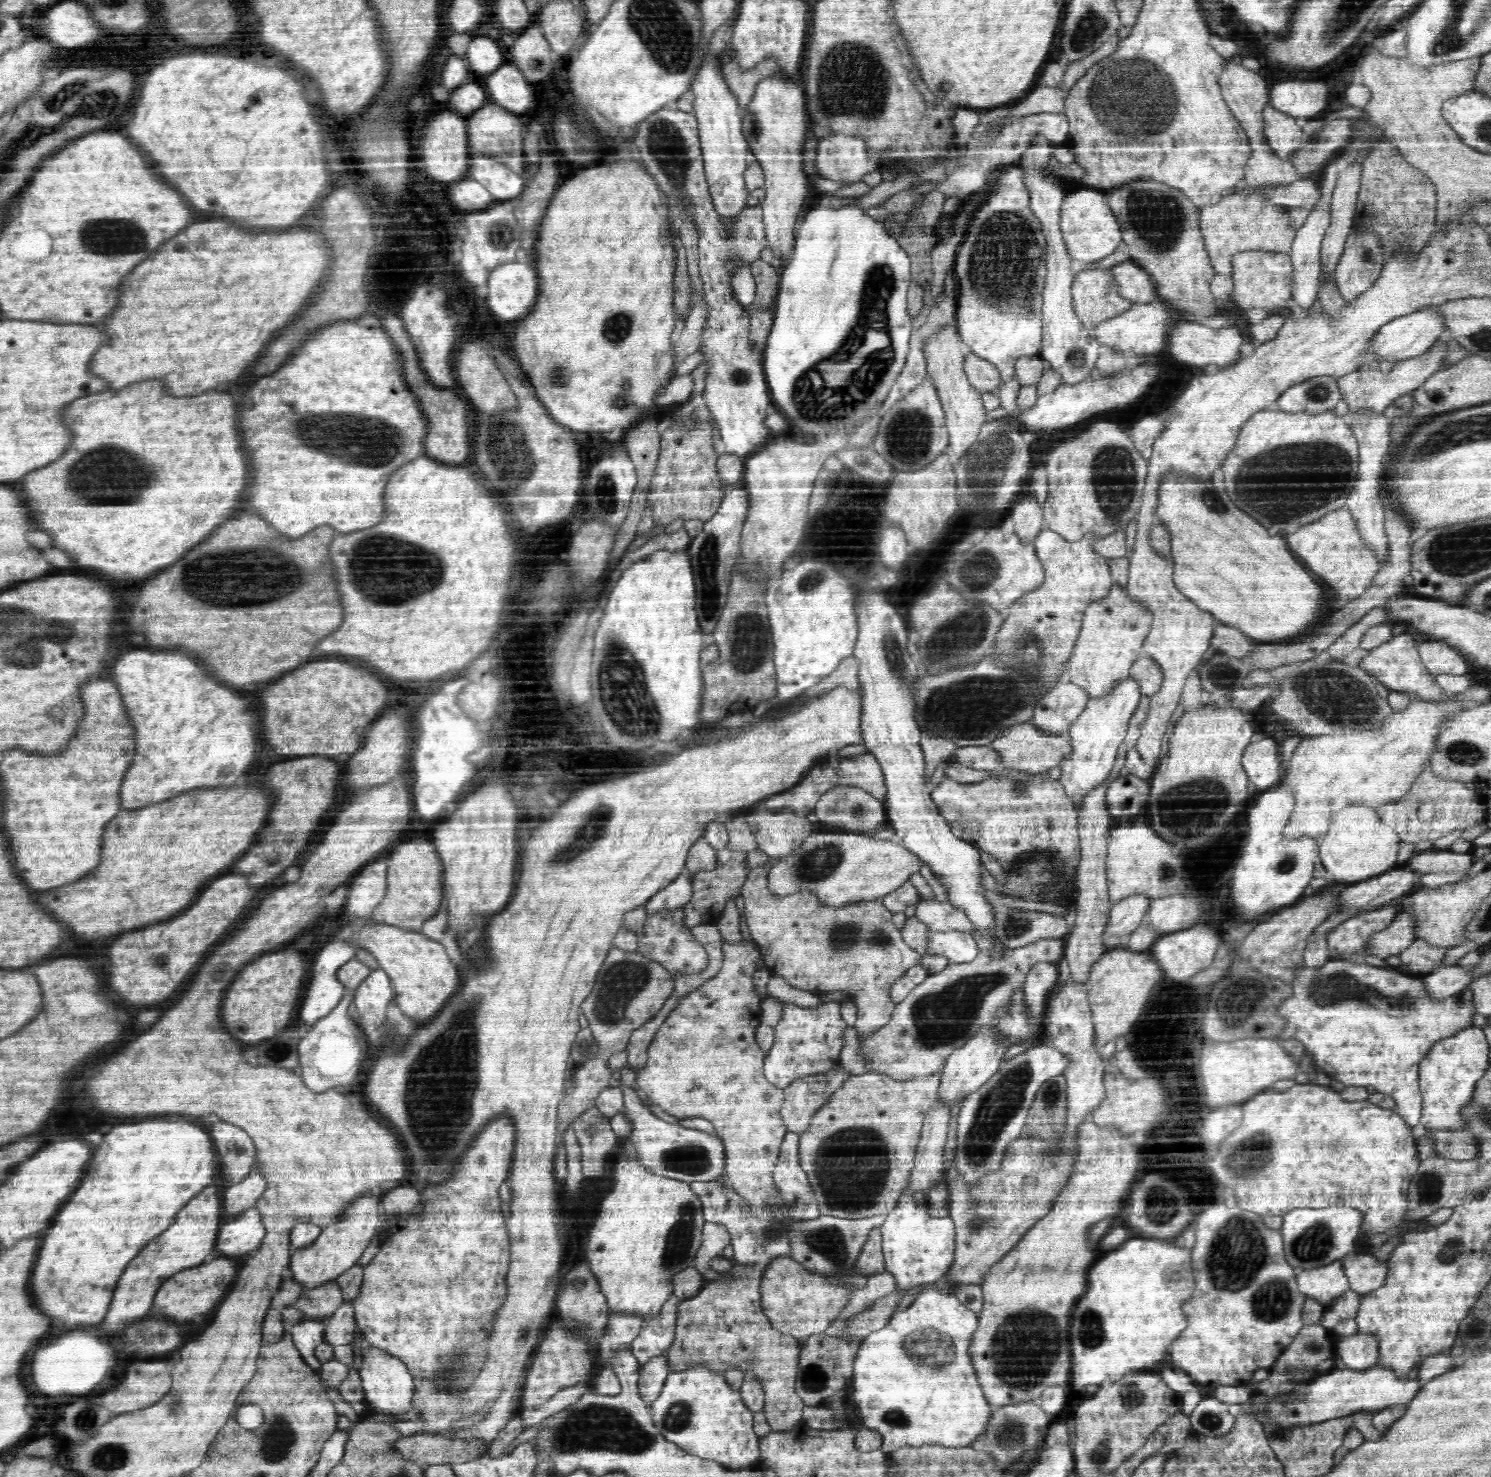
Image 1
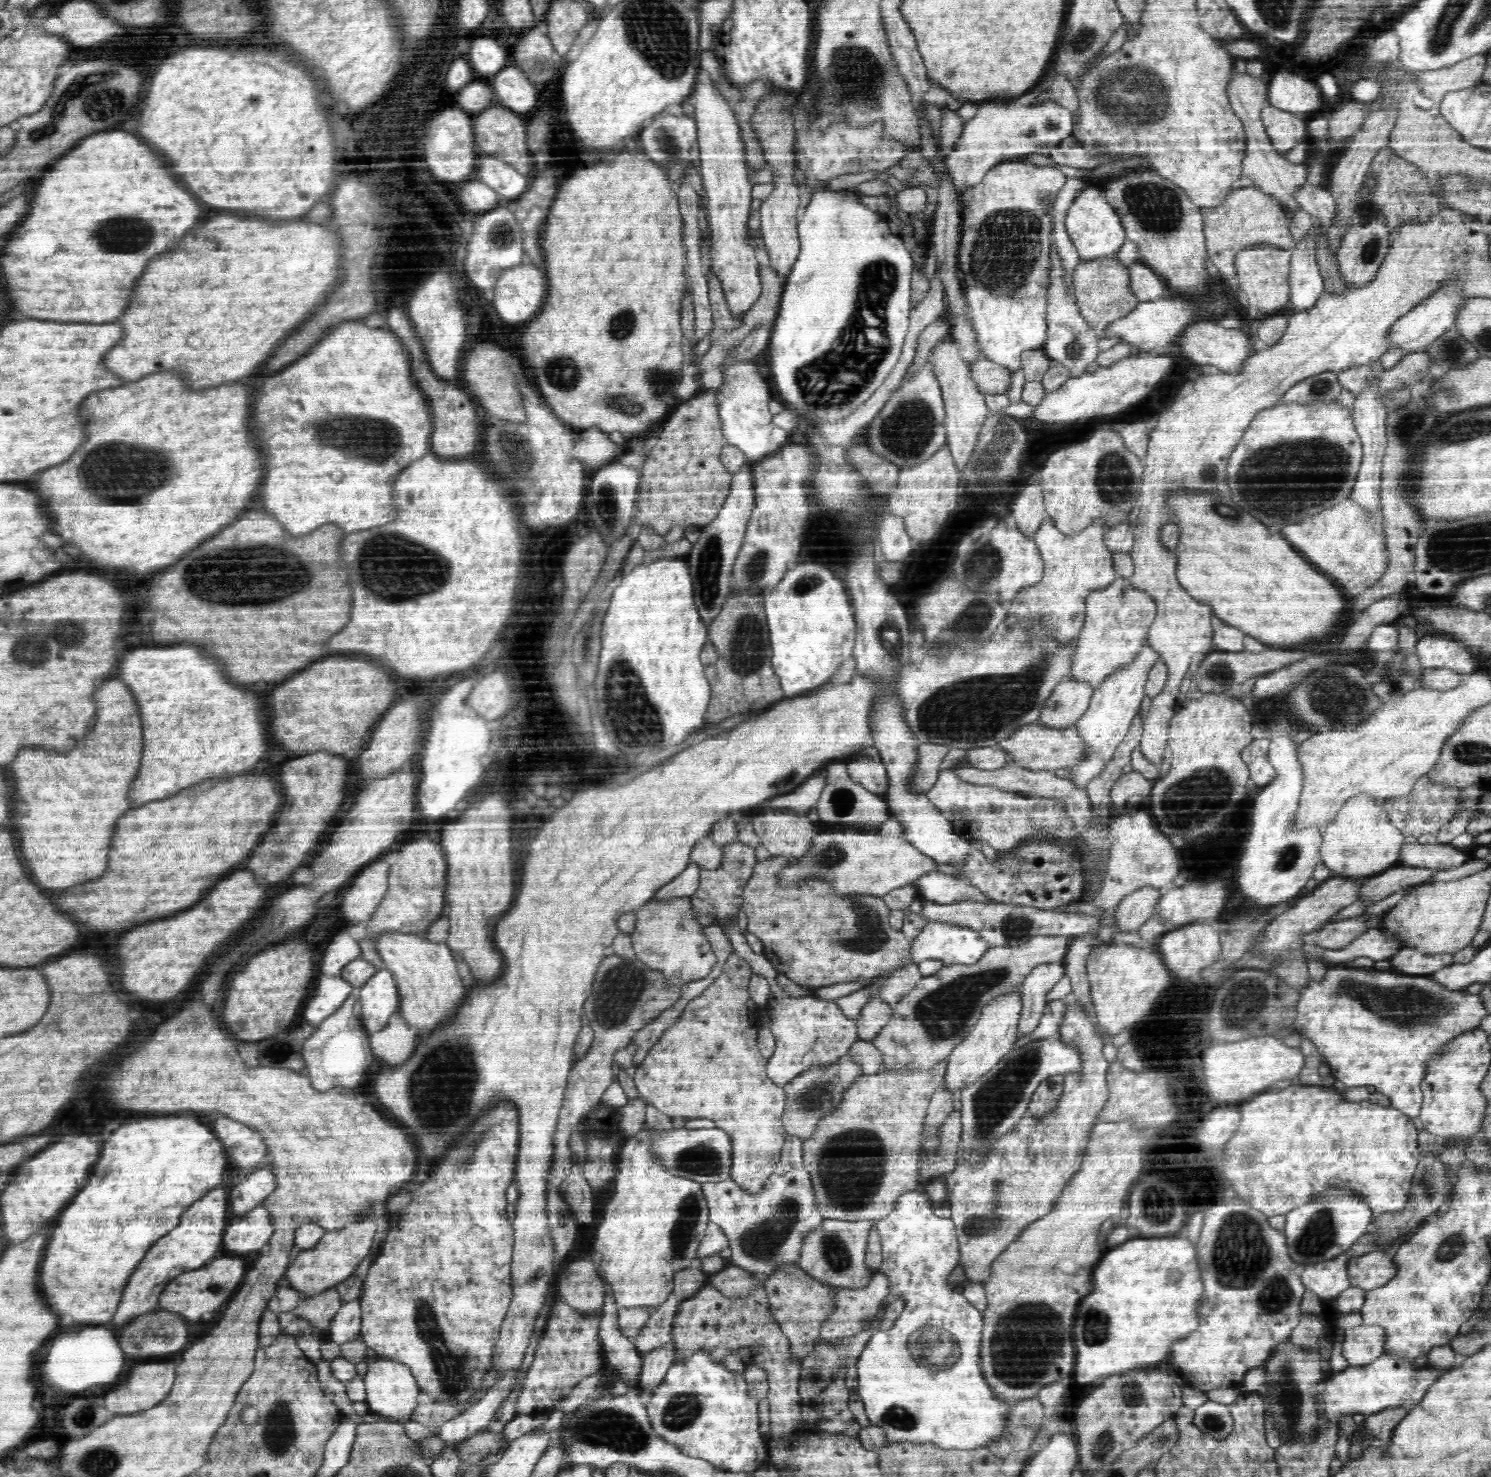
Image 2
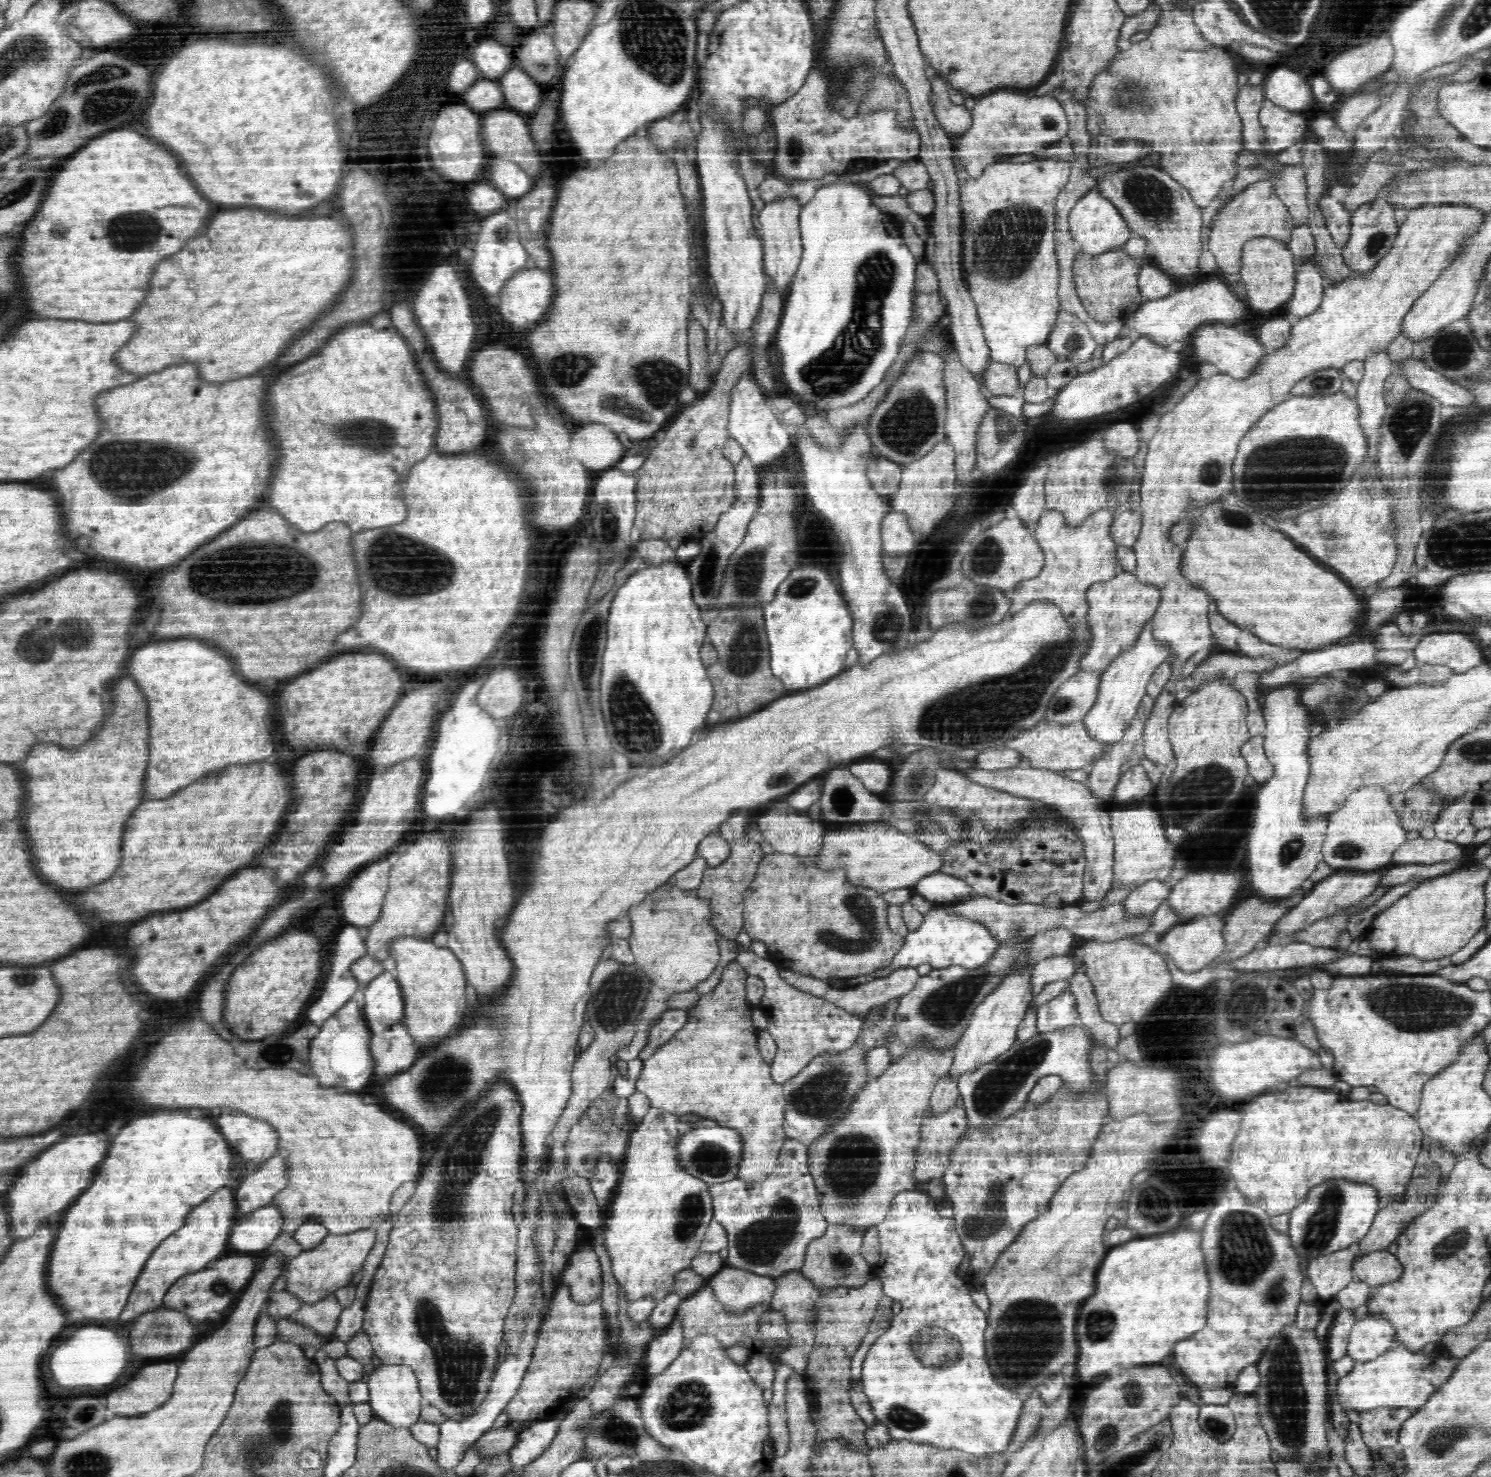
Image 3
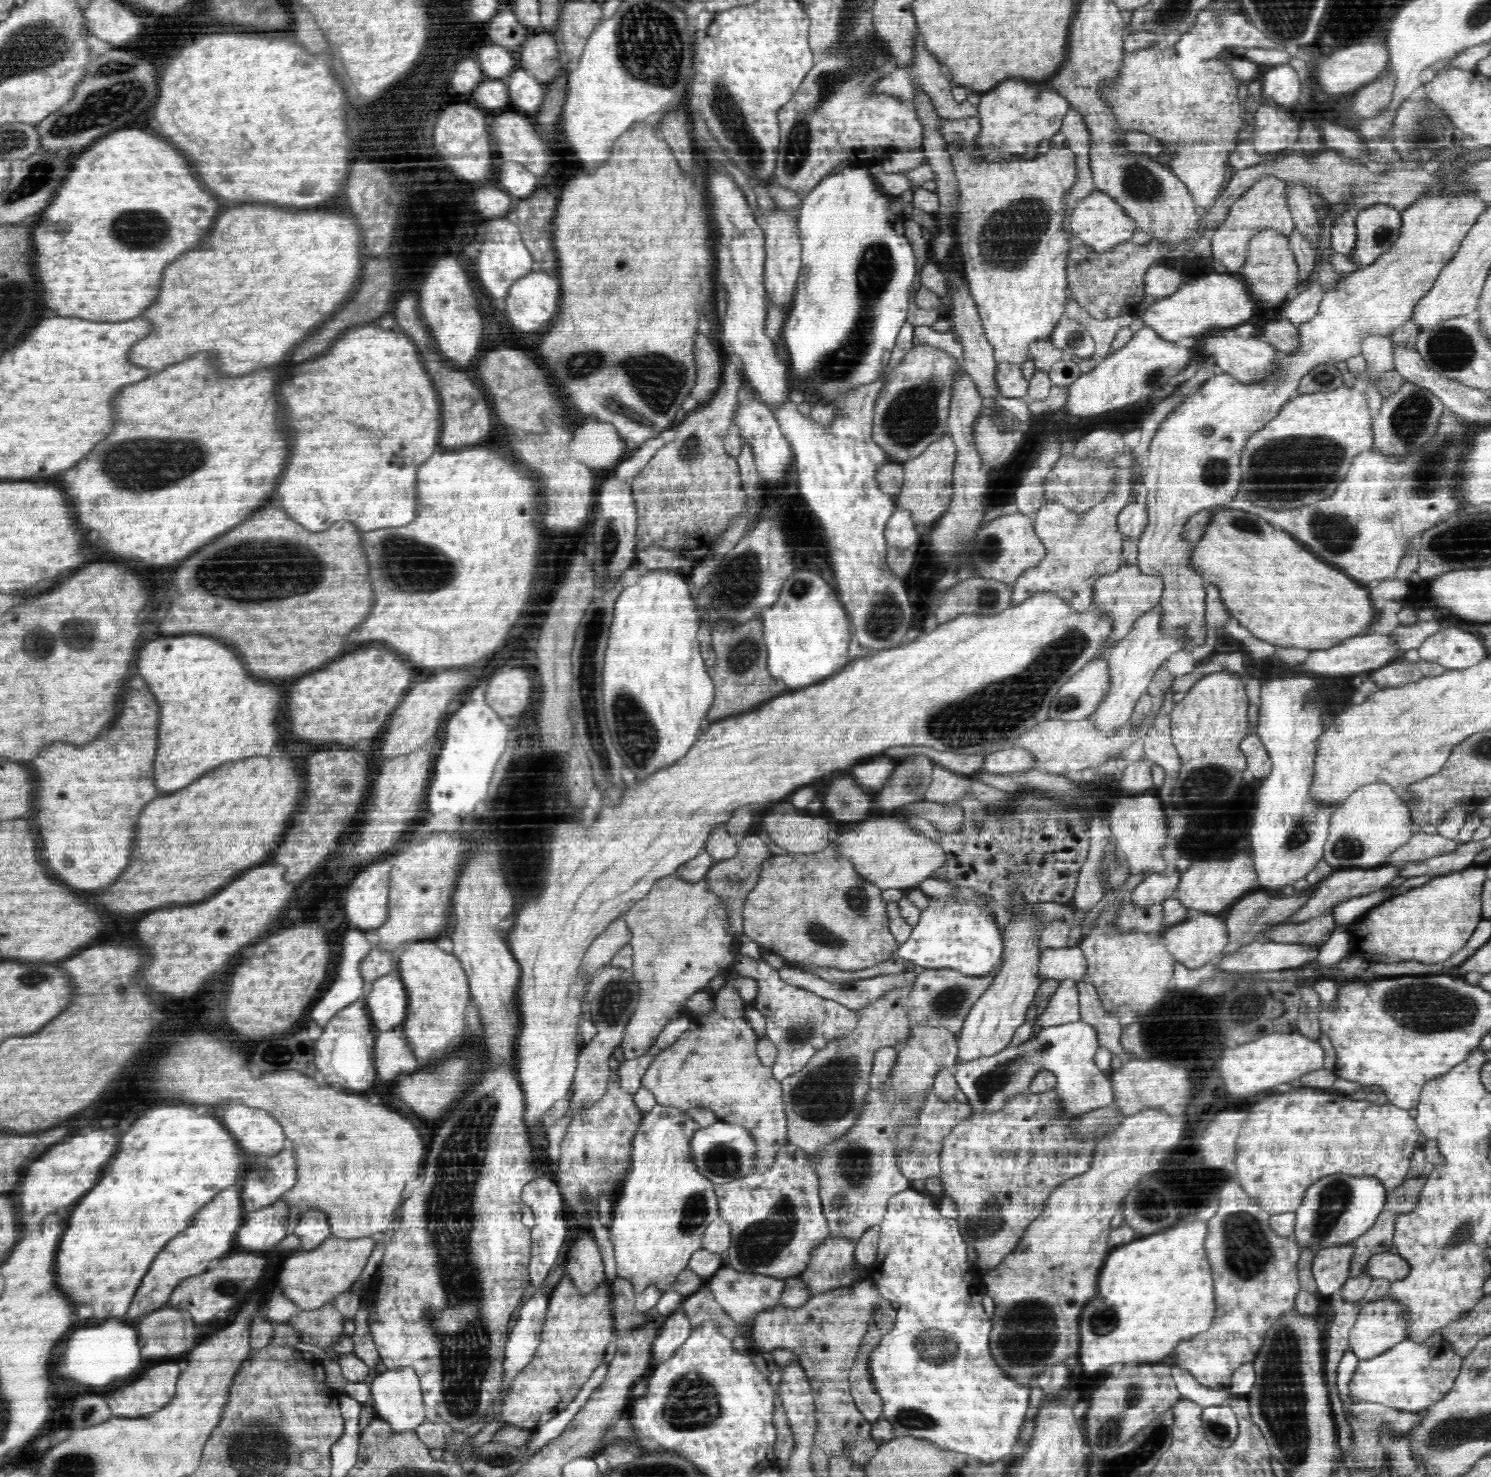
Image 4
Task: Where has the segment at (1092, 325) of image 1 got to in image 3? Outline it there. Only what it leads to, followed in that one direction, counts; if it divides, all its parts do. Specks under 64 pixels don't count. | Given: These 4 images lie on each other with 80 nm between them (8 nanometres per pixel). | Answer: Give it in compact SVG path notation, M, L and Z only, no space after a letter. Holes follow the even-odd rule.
M1148 242L1144 254L1132 256L1126 251L1125 244L1110 249L1099 255L1075 252L1072 260L1072 281L1074 290L1088 314L1098 322L1114 322L1127 320L1146 301L1141 296L1138 277L1142 267L1155 262L1155 248Z

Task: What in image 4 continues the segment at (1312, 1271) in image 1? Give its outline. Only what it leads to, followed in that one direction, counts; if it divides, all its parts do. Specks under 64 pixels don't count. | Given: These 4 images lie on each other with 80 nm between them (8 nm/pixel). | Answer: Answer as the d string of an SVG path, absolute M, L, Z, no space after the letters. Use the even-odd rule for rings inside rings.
M1350 1241L1318 1250L1312 1267L1317 1292L1328 1297L1342 1288L1353 1252L1354 1243Z

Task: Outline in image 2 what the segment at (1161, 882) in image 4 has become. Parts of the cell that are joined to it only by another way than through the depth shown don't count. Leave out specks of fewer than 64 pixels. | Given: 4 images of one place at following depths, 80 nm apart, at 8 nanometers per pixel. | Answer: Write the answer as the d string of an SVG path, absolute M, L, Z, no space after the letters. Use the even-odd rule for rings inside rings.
M1152 885L1144 886L1128 894L1117 906L1118 928L1120 931L1136 931L1156 912L1167 889L1160 890Z

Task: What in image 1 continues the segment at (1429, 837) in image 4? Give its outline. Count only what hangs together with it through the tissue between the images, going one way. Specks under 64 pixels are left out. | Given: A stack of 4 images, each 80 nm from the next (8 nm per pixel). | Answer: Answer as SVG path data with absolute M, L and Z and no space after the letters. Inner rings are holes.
M1430 848L1412 852L1406 866L1422 873L1464 871L1474 863L1472 852L1454 852L1450 848Z

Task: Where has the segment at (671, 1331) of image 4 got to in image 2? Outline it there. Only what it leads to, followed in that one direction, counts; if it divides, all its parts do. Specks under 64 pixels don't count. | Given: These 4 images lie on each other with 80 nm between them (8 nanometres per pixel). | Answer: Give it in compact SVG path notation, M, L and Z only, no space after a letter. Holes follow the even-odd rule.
M673 1335L670 1338L670 1341L658 1345L643 1357L643 1366L638 1377L638 1388L643 1391L643 1394L650 1392L664 1377L672 1364L680 1358L676 1339L673 1338Z

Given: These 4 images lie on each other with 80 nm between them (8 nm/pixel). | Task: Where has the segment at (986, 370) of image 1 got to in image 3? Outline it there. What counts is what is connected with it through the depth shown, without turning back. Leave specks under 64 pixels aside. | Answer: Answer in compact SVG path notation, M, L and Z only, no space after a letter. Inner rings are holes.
M992 362L985 378L986 395L1016 396L1024 390L1018 378L1018 367L1013 364Z

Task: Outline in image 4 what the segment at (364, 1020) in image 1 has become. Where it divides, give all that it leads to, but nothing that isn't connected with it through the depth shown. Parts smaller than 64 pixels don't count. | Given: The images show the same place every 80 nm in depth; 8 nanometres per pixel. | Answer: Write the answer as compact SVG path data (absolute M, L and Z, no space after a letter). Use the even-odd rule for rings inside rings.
M390 972L373 981L370 995L365 999L372 1020L380 1032L402 1026L407 1015L408 991L400 974Z

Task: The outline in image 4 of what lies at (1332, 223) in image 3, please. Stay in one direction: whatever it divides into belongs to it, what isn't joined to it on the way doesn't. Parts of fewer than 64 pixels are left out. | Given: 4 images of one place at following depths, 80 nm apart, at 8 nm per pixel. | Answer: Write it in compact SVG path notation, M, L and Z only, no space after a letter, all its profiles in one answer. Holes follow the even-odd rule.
M1344 212L1334 221L1331 228L1331 248L1344 259L1353 260L1358 244L1357 217L1350 212Z

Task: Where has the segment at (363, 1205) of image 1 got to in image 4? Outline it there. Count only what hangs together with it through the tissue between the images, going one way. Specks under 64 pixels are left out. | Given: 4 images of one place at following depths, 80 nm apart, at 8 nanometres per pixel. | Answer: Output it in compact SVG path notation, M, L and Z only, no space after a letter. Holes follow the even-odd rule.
M370 1237L354 1240L328 1238L318 1248L288 1254L283 1266L275 1274L272 1286L280 1288L281 1294L296 1304L300 1312L315 1311L332 1305L338 1296L350 1291L354 1282L362 1276L374 1252L376 1241Z

